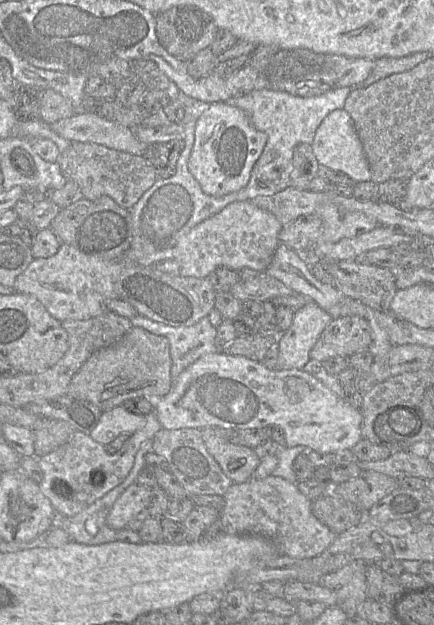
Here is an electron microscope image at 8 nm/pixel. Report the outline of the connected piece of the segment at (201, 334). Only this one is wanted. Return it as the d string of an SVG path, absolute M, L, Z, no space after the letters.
M139 314L132 317L130 321L132 327L141 327L169 340L172 384L188 366L201 356L220 351L215 344L217 328L210 323L208 316L187 327L166 325Z

